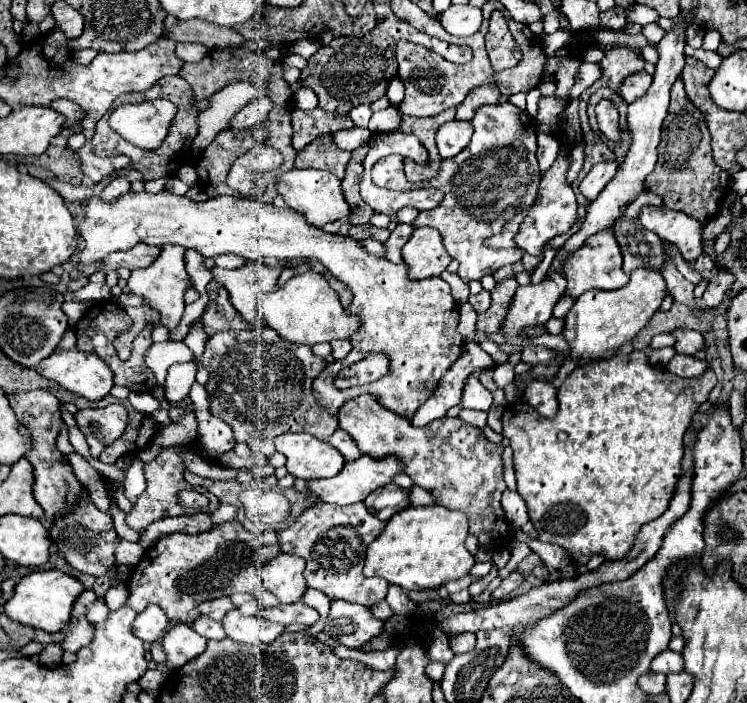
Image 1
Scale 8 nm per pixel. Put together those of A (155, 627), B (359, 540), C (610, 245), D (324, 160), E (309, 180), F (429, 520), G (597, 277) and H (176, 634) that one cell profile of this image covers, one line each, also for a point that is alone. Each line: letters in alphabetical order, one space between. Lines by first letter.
A
B
C G
D
E
F
H

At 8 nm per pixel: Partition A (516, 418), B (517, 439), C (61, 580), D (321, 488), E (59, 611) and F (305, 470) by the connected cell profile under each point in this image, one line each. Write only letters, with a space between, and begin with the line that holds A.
A B
C E
D
F

